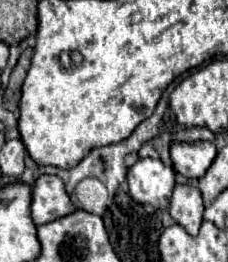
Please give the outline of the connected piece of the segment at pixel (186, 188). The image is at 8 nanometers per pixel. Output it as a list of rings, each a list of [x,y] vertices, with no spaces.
[[[184,183],[174,187],[170,201],[170,215],[180,223],[190,235],[196,235],[204,215],[204,201],[200,189],[194,183]]]

